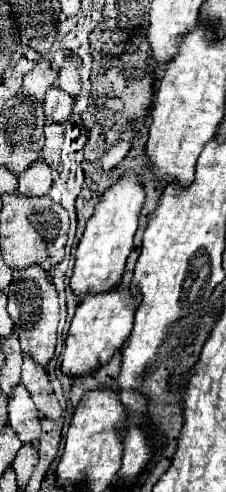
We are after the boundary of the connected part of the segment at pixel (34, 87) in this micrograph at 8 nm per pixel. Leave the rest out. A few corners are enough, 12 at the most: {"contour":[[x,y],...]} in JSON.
{"contour":[[48,63],[26,73],[16,95],[44,103],[58,73]]}

